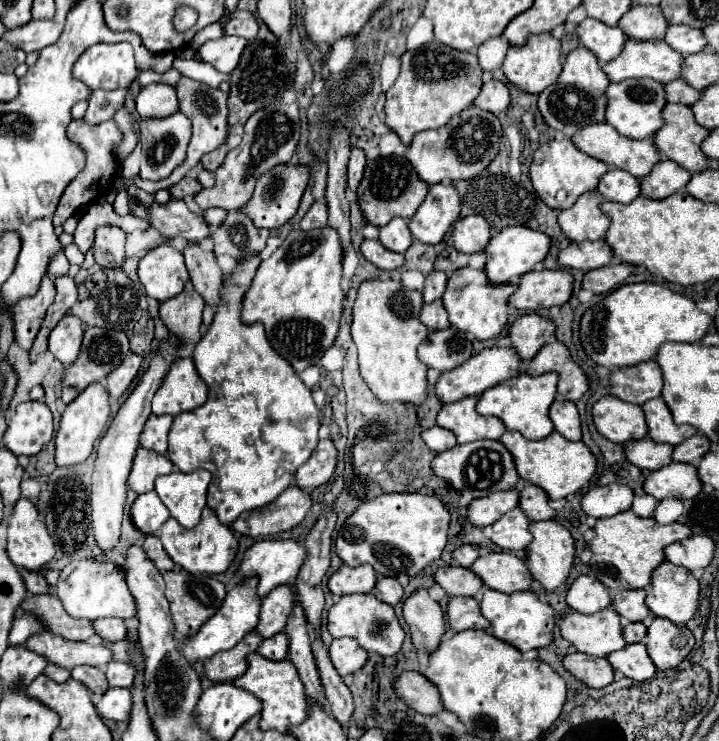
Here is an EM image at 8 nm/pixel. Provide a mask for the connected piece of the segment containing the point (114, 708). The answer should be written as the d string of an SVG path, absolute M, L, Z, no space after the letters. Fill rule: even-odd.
M108 689L100 703L96 705L100 717L112 719L112 721L128 721L132 707L132 695L130 689Z

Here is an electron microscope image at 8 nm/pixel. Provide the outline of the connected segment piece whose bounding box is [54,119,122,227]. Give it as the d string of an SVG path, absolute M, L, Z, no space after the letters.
M82 119L72 121L68 125L68 139L76 143L86 153L86 167L70 181L70 185L64 189L58 209L54 213L54 225L60 227L68 217L76 215L76 211L88 203L92 203L98 197L104 197L112 189L112 179L116 173L116 155L114 145L122 141L122 133L118 131L116 123L100 123L100 125L88 125Z

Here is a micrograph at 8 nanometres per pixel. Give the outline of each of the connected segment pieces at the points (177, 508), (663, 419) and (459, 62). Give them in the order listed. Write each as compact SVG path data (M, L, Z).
M200 469L192 473L174 471L156 479L158 497L182 527L192 529L200 523L200 513L206 507L210 477L212 475L208 471Z
M656 397L642 405L648 425L648 437L656 443L668 443L676 447L680 441L686 441L688 437L696 435L696 429L692 425L676 425L672 421L672 415L668 411L668 405Z
M432 41L420 49L406 51L402 55L402 69L396 83L386 91L386 125L400 137L406 145L412 141L412 135L436 129L448 123L452 115L458 115L468 107L482 87L482 69L474 53L456 51L448 45Z

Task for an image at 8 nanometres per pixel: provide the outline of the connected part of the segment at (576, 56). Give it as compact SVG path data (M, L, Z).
M576 47L566 55L558 81L540 93L538 109L544 121L552 129L562 131L566 137L572 137L578 127L586 127L586 125L604 121L604 111L606 111L604 91L608 85L610 85L608 77L604 75L596 55L592 55L592 51L584 47Z

